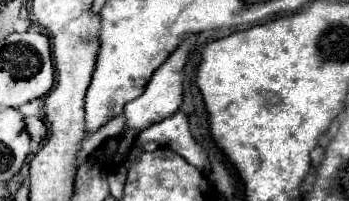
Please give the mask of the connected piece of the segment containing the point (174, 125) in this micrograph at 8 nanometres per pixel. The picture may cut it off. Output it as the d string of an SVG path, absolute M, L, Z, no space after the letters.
M179 110L173 116L155 122L151 128L137 136L139 142L155 140L159 146L169 146L177 154L181 154L189 164L195 164L199 170L209 170L209 160L205 150L193 140L189 132L189 120Z

